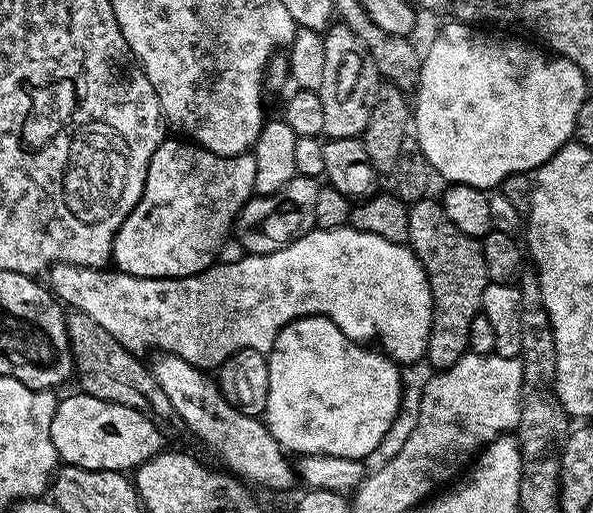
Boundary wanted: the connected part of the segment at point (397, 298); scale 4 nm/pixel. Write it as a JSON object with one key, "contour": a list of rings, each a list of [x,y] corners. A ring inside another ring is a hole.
{"contour":[[[344,225],[331,230],[316,229],[308,233],[308,235],[301,236],[297,241],[285,245],[285,249],[277,249],[273,253],[265,253],[264,255],[244,254],[243,259],[235,262],[219,261],[208,267],[200,275],[190,275],[184,279],[139,278],[133,277],[131,274],[125,274],[118,269],[89,267],[72,267],[69,274],[71,274],[71,284],[67,283],[64,285],[63,282],[59,281],[56,283],[54,290],[58,296],[62,297],[65,294],[66,299],[71,303],[69,305],[72,310],[89,313],[89,317],[92,317],[93,321],[101,325],[103,329],[108,330],[121,345],[132,349],[138,349],[138,347],[160,347],[158,349],[160,352],[176,355],[200,369],[218,368],[219,364],[225,362],[233,353],[244,351],[245,349],[253,349],[254,351],[264,353],[271,352],[275,339],[279,335],[279,330],[287,326],[288,323],[292,323],[294,319],[301,319],[305,315],[322,315],[331,319],[341,329],[341,333],[345,333],[350,339],[356,341],[376,339],[380,343],[376,344],[396,364],[415,363],[418,359],[422,360],[427,354],[427,342],[429,341],[431,322],[433,321],[431,286],[421,261],[411,252],[410,246],[394,243],[393,241],[385,241],[385,237],[374,236],[373,233],[359,232],[350,225]]]}

